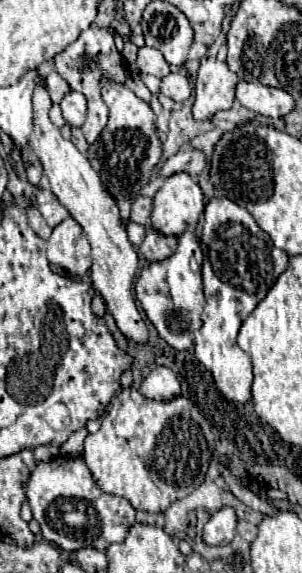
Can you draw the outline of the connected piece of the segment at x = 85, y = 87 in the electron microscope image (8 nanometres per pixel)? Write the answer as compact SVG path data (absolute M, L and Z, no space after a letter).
M95 25L95 31L83 31L79 35L79 39L73 41L65 51L61 51L53 61L55 61L57 73L71 85L71 89L85 95L87 119L85 119L81 131L89 143L97 141L99 133L107 125L107 105L101 99L101 81L105 77L105 79L115 81L115 83L125 83L125 73L127 73L123 57L115 47L111 29L103 29L103 27Z

